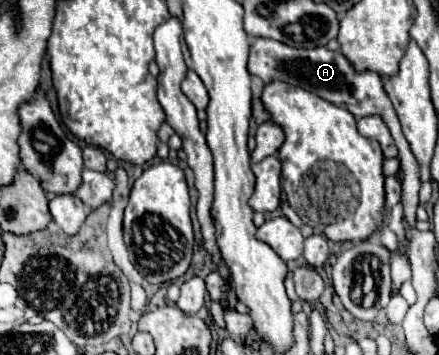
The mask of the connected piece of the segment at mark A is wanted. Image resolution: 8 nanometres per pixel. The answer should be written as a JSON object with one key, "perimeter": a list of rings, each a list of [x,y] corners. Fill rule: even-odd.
{"perimeter":[[[254,38],[250,46],[250,58],[248,58],[248,72],[252,76],[262,78],[264,84],[280,80],[290,86],[308,90],[320,98],[324,98],[330,104],[336,104],[340,108],[346,108],[354,118],[364,118],[364,116],[380,116],[384,124],[390,128],[392,138],[396,140],[396,146],[400,150],[400,170],[404,174],[402,180],[402,206],[404,206],[404,220],[408,222],[410,228],[416,226],[416,208],[418,208],[418,190],[420,190],[420,164],[416,162],[416,156],[412,154],[408,140],[402,134],[400,120],[396,116],[396,110],[386,96],[382,88],[380,74],[372,70],[362,70],[358,72],[348,58],[344,58],[342,52],[332,52],[326,46],[318,46],[312,50],[306,48],[292,48],[282,42],[276,42],[272,38]]]}

